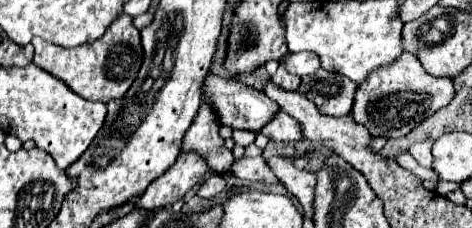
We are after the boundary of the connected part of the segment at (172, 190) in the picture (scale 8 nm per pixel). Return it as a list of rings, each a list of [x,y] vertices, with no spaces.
[[[184,152],[178,156],[176,164],[164,172],[164,176],[158,176],[146,192],[136,202],[136,208],[142,208],[146,212],[172,206],[176,200],[184,198],[184,194],[200,184],[208,168],[200,164],[200,156],[184,156]]]

